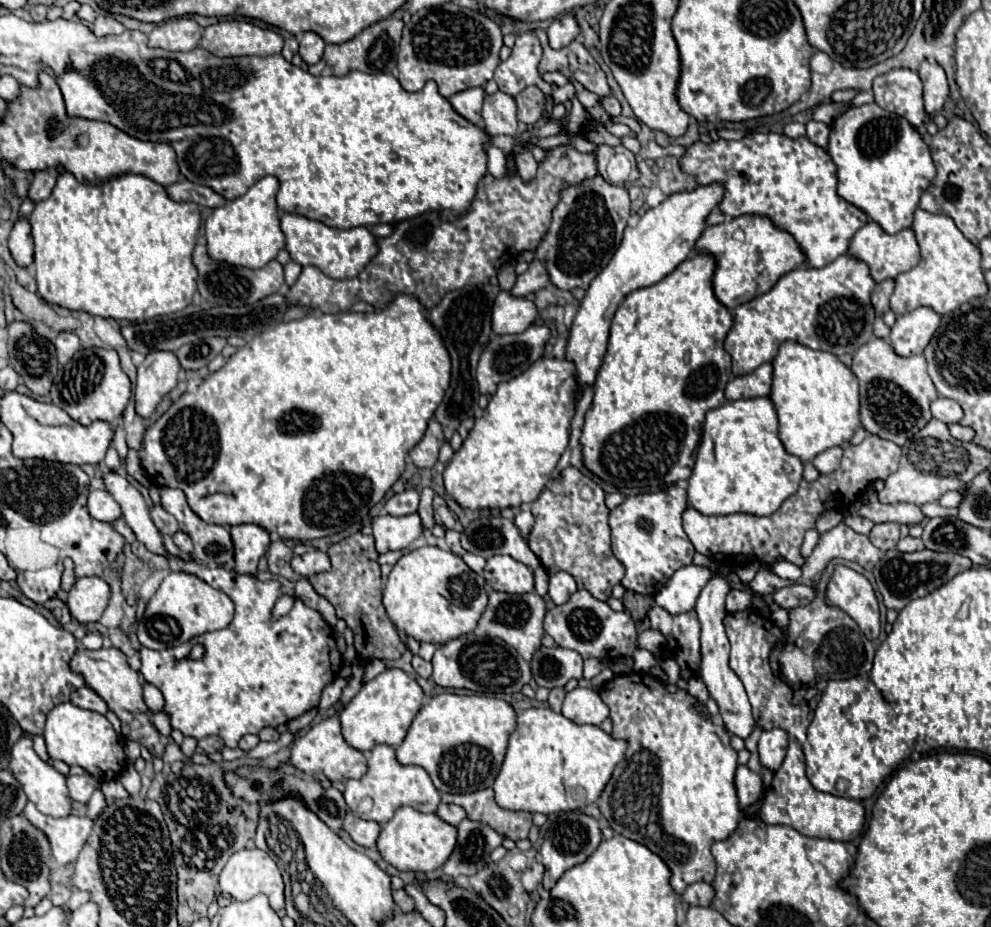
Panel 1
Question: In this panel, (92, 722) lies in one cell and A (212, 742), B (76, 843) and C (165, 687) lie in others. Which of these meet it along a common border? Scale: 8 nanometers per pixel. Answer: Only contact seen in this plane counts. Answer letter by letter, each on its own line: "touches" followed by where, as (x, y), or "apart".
A: apart
B: apart
C: apart

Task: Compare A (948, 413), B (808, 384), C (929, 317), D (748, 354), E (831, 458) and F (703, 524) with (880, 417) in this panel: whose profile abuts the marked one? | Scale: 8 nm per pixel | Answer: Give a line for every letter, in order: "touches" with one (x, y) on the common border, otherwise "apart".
A: touches (930, 407)
B: touches (858, 393)
C: touches (900, 355)
D: touches (862, 345)
E: apart
F: touches (885, 440)

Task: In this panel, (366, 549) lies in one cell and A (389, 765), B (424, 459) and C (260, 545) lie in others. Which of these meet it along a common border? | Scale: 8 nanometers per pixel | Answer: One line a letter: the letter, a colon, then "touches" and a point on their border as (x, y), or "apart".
A: apart
B: apart
C: apart

